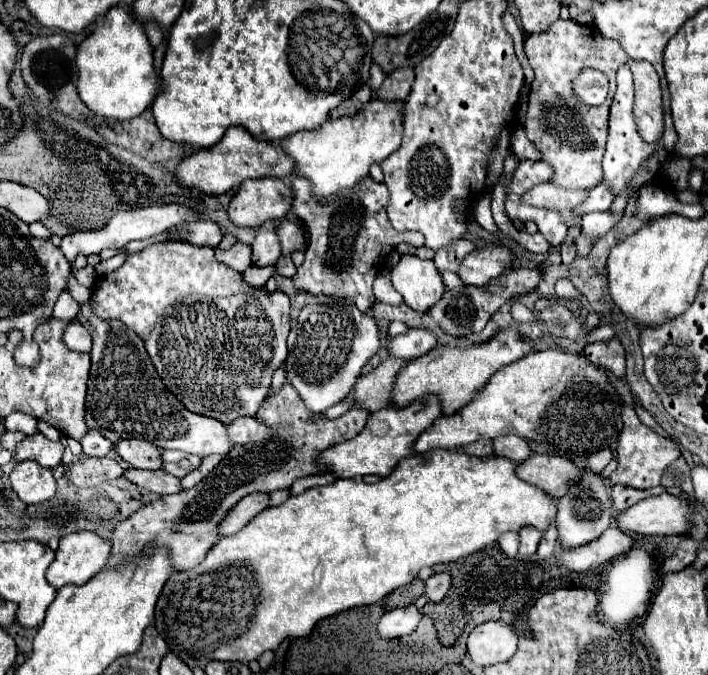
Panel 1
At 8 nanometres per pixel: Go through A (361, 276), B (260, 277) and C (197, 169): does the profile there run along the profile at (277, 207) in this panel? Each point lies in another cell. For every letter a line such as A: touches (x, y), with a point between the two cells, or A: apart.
A: touches (292, 193)
B: apart
C: touches (259, 178)

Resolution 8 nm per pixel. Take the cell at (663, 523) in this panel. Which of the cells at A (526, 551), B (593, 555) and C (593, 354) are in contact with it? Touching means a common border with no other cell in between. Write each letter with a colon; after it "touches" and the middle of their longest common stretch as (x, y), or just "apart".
A: apart
B: touches (620, 530)
C: apart

